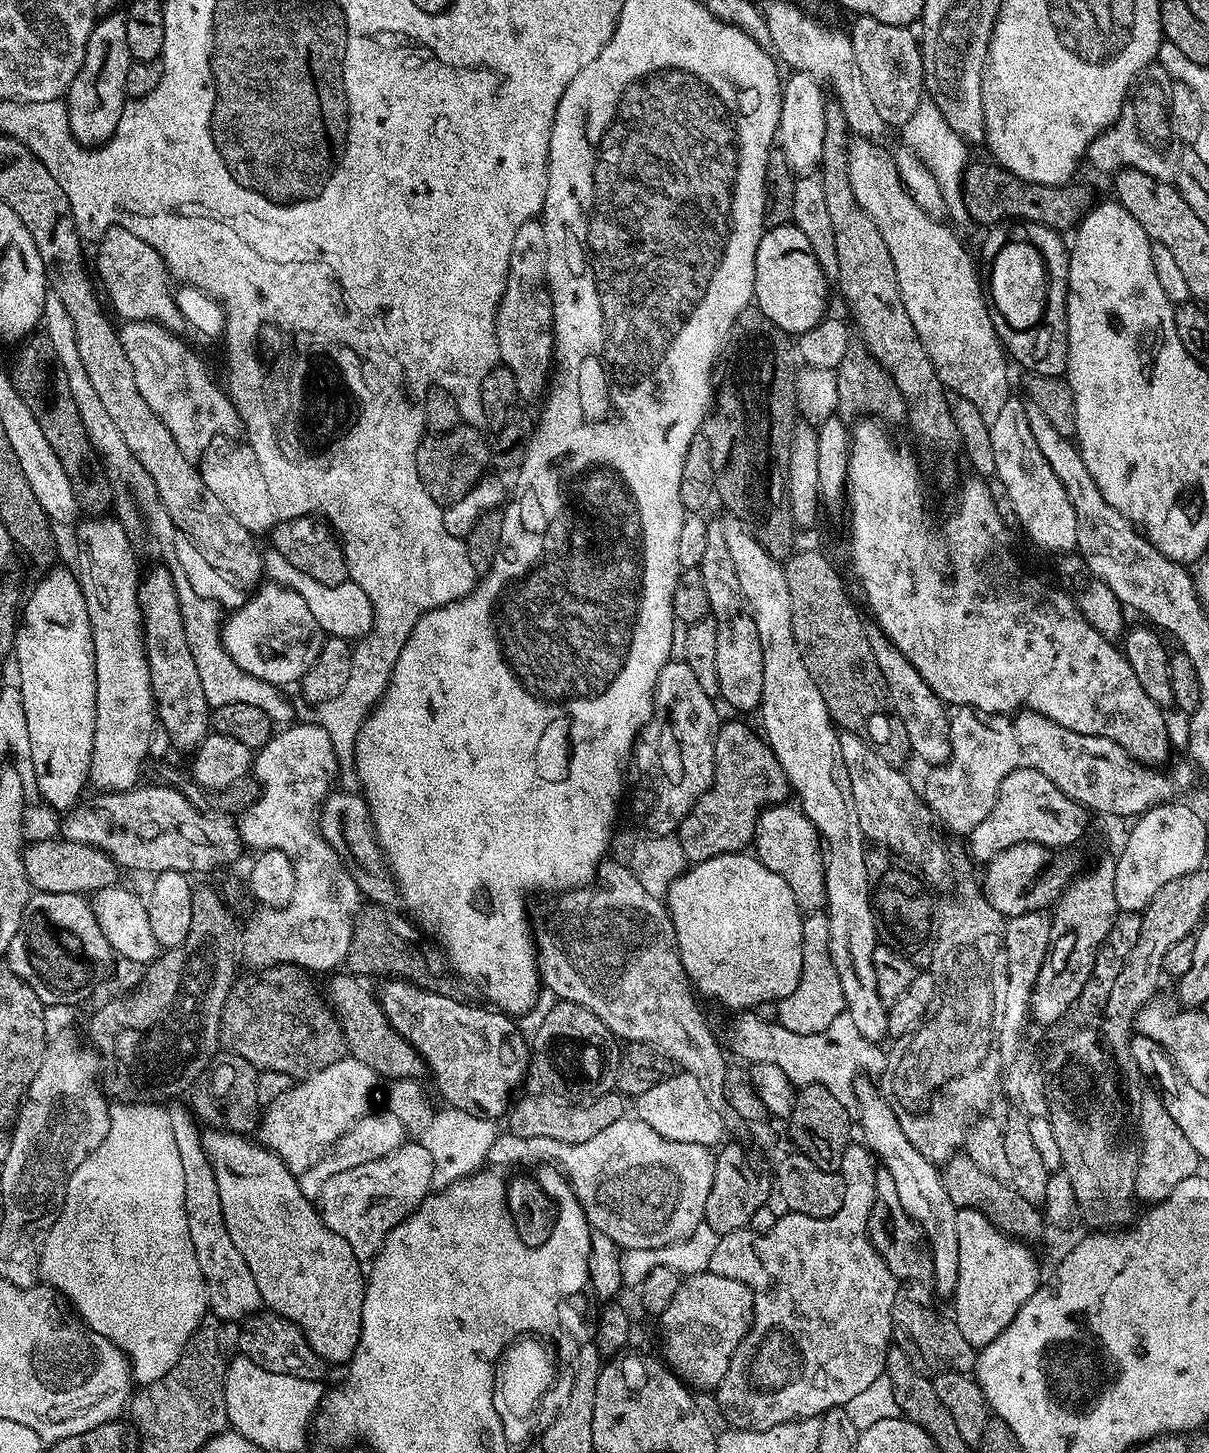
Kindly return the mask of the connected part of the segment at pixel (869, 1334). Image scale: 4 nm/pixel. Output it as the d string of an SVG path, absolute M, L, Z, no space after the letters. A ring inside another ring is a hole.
M780 1214L765 1233L754 1233L748 1227L723 1233L718 1246L714 1246L714 1254L710 1254L708 1271L743 1284L754 1284L752 1325L746 1338L740 1340L738 1350L734 1350L725 1377L714 1392L718 1408L720 1404L737 1429L761 1432L791 1420L823 1417L833 1410L843 1409L866 1386L885 1375L888 1350L893 1343L894 1314L888 1310L888 1296L884 1296L884 1292L860 1272L860 1264L852 1260L848 1236L824 1236L824 1224L812 1224L809 1216ZM764 1328L788 1328L788 1332L800 1340L804 1372L800 1372L800 1380L788 1388L788 1396L764 1396Z

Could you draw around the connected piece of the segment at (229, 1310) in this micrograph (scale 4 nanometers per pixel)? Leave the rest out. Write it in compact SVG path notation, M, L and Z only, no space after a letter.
M171 1105L167 1109L167 1114L170 1118L171 1132L174 1134L175 1145L178 1148L178 1154L182 1161L187 1226L189 1227L191 1245L194 1246L195 1257L198 1258L198 1266L202 1270L204 1290L208 1298L208 1308L211 1313L213 1311L222 1320L238 1322L248 1315L257 1313L263 1305L263 1300L258 1292L257 1283L254 1282L253 1275L250 1274L249 1267L246 1266L242 1256L238 1254L238 1250L234 1248L234 1244L226 1232L225 1222L221 1216L221 1202L218 1198L217 1182L214 1180L213 1170L208 1162L201 1129L195 1117L192 1116L191 1111L185 1105L178 1105Z

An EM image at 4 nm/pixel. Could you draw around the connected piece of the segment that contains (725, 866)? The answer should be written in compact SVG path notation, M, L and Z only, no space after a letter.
M729 854L727 856L715 856L704 864L692 864L685 872L672 883L672 887L666 893L667 903L670 905L670 923L672 934L678 945L678 959L687 983L694 986L700 992L705 992L712 1000L721 1000L728 1008L740 1008L736 1010L756 1010L760 1000L769 1006L786 999L794 994L794 986L798 986L800 970L798 967L798 950L802 946L802 909L797 904L790 886L774 870L766 870L759 862L754 862L748 854Z

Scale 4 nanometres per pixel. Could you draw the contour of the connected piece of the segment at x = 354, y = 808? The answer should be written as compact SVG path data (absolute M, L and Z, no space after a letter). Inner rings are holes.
M336 790L329 793L319 812L320 835L330 842L333 849L349 861L349 872L361 895L371 903L393 907L399 901L399 893L393 877L388 873L383 849L377 842L369 806L361 793ZM351 860L354 862L351 864Z

